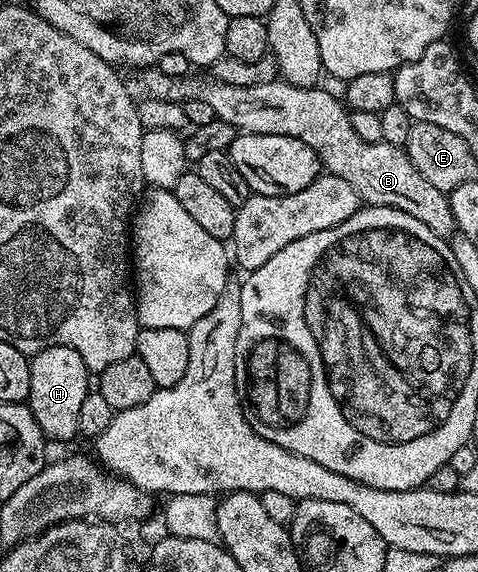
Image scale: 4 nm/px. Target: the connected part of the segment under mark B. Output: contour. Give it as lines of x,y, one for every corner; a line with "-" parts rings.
153,68
148,71
149,90
148,97
160,102
186,102
187,100
203,100
211,107
217,117
217,122
226,122
234,126
234,131
246,134
274,134
275,136
291,136
295,140
303,140
307,148
315,152
315,156
321,161
322,167
328,173
339,176
339,180
347,180
351,188
361,198
362,203
370,206
386,206
407,212
407,216
415,216
415,220
427,224
435,236
446,240
452,239
455,234
455,223
451,204
446,191
435,188
415,164
406,156
404,149
400,146
392,146
386,142
368,142
351,128
350,111
343,105
342,99
337,98
329,90
321,90
320,85
299,88
280,80
268,82
267,84
254,84
251,88
239,88
237,84
223,84
212,76
206,78
193,78
192,73
183,76
167,76
162,70

